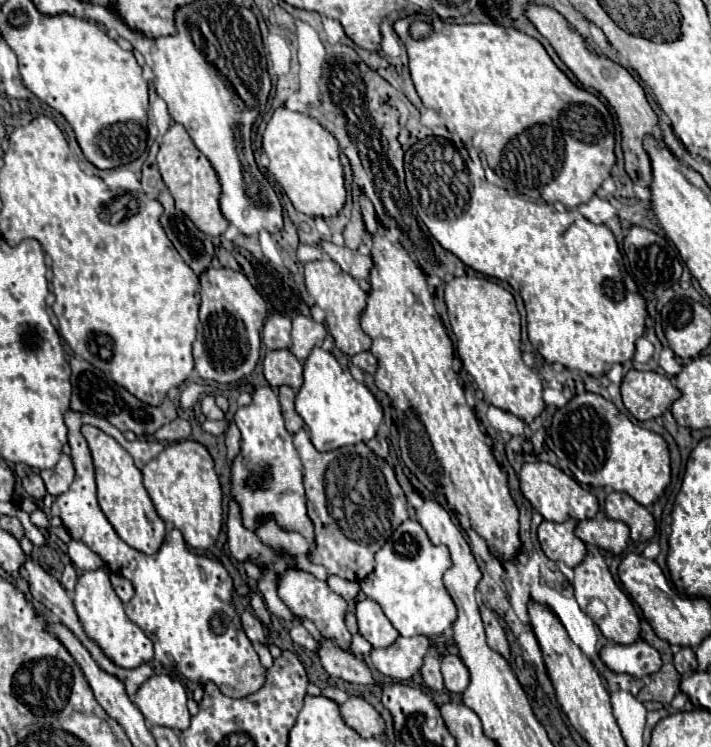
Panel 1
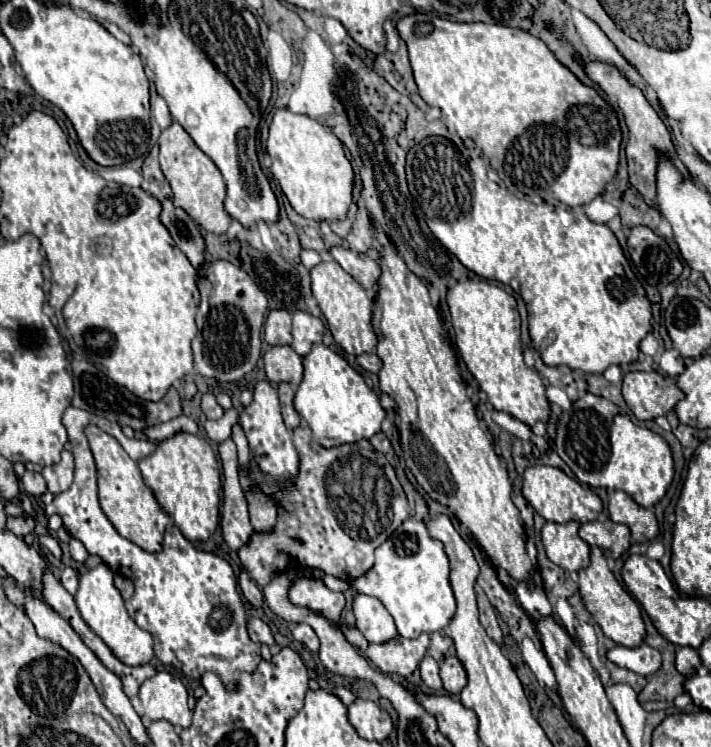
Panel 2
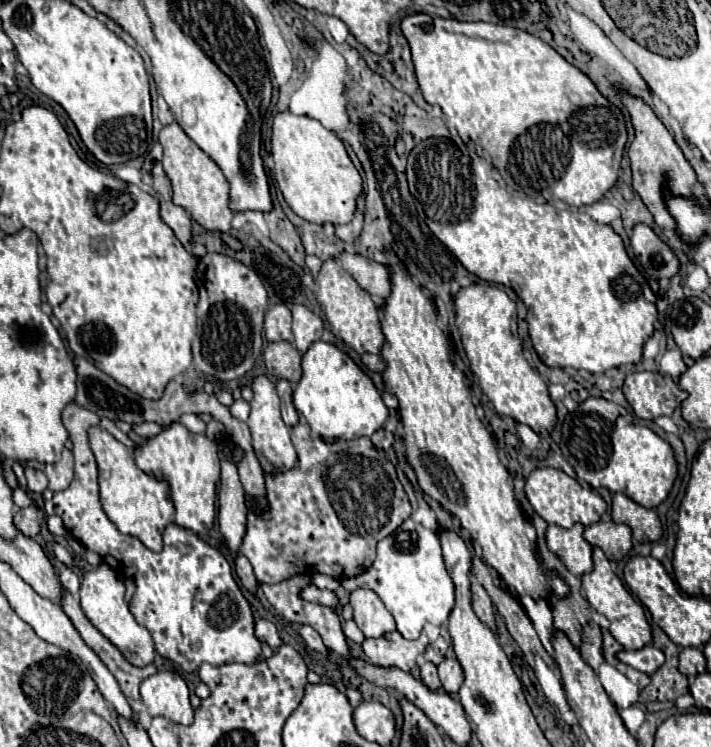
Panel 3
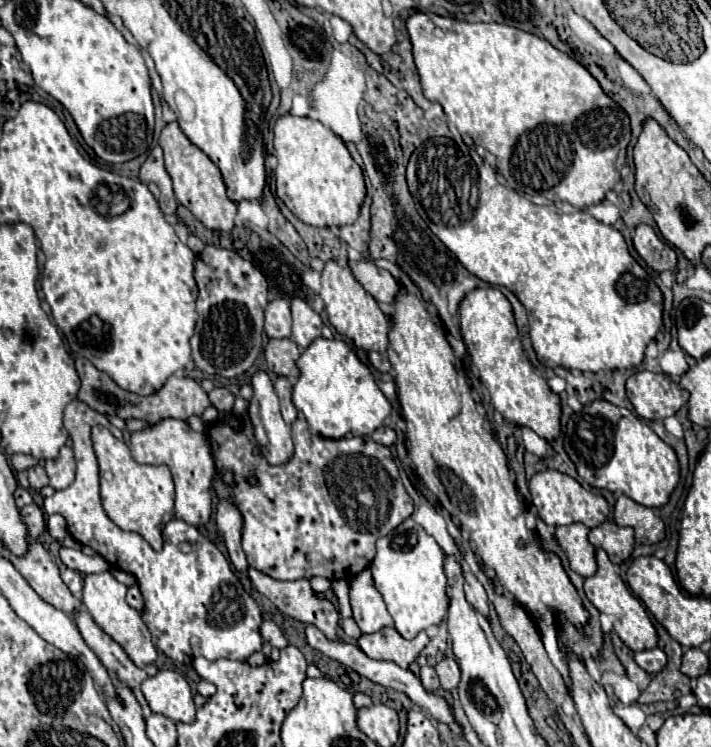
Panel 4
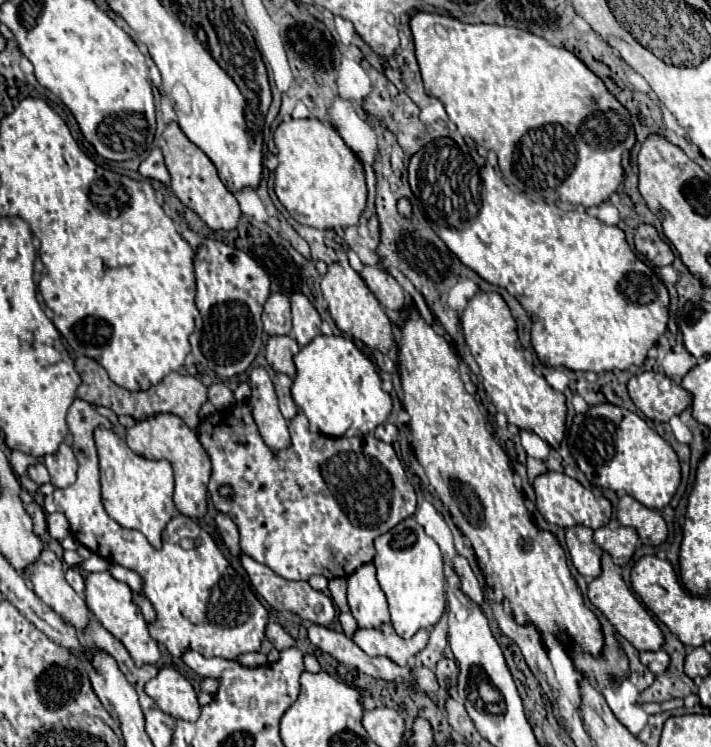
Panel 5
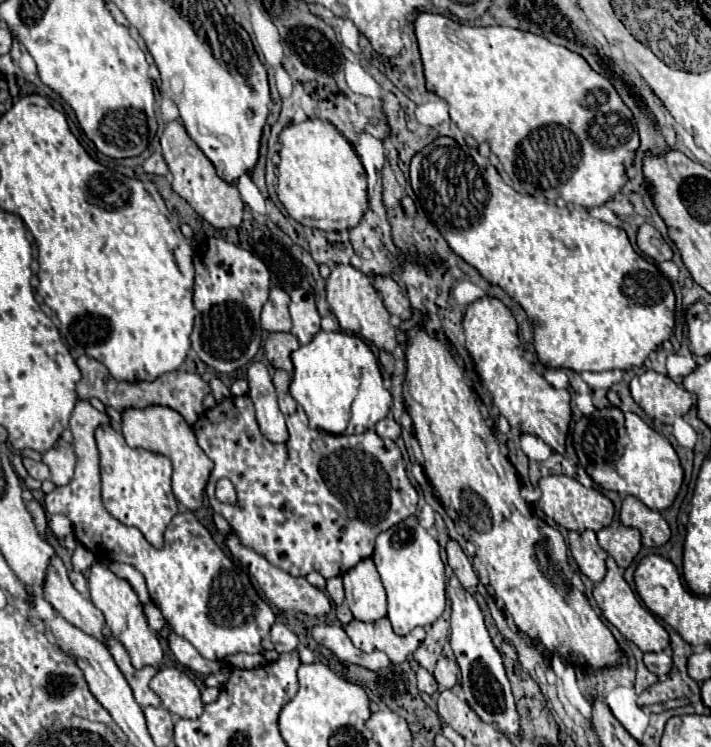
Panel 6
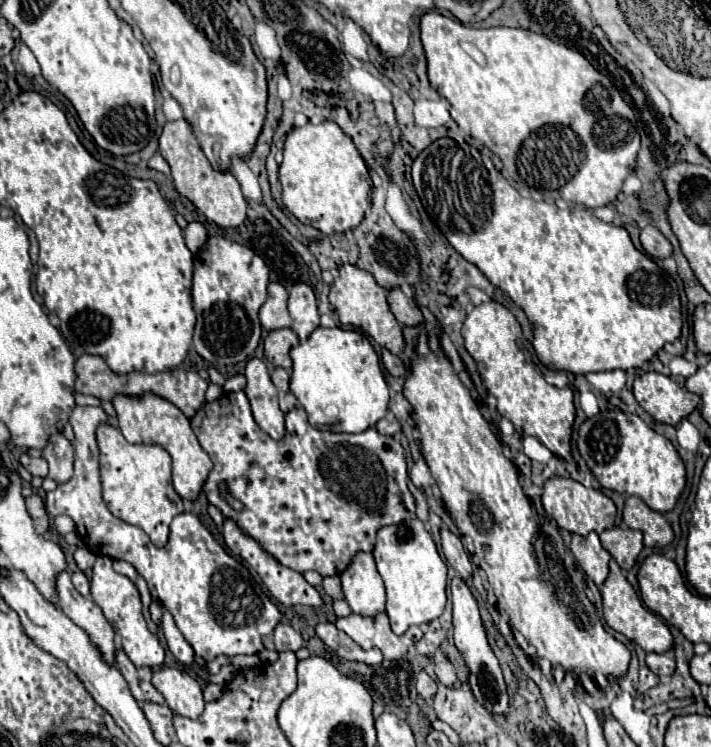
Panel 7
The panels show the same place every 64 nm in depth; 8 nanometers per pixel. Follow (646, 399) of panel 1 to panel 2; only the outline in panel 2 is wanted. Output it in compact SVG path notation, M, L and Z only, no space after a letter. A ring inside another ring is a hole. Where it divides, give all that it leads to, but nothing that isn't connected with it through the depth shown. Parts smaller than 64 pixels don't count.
M628 372L624 376L622 394L638 420L666 416L684 398L674 378L658 372Z

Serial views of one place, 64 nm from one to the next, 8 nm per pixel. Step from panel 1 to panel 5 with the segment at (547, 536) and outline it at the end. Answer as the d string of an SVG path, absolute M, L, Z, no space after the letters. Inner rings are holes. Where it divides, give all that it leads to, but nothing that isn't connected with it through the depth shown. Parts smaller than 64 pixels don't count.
M576 526L566 530L566 546L574 568L584 578L596 578L602 572L602 550L592 538L592 528Z

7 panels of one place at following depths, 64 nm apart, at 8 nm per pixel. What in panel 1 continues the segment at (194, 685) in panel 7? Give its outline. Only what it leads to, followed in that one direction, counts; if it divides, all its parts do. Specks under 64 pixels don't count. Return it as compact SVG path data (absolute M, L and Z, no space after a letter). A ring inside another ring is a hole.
M168 674L148 678L136 692L134 702L152 726L168 726L178 730L186 730L190 726L186 690L178 678Z

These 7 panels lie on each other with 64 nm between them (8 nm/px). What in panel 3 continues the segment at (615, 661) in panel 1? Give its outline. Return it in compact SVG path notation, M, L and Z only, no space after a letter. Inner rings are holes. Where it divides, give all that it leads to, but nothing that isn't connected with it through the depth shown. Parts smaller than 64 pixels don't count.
M644 646L642 650L622 650L618 658L644 674L652 674L660 668L660 664L664 664L664 652L654 646Z

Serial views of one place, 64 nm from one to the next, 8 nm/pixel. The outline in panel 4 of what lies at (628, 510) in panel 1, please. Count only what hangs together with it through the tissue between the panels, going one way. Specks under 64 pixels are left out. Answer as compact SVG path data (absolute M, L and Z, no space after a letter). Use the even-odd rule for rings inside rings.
M618 496L614 506L614 520L618 526L630 526L636 532L636 542L656 544L664 538L664 522L652 508L634 502L628 496Z

